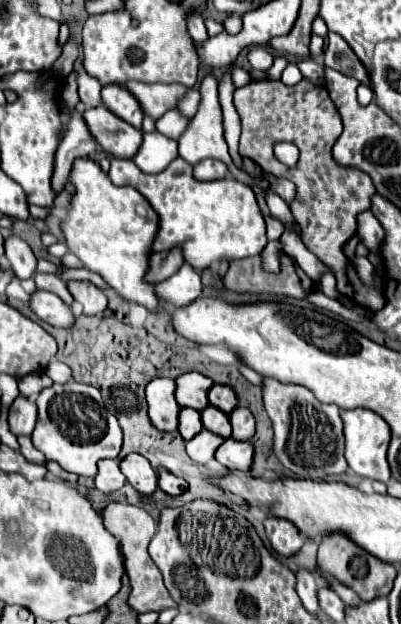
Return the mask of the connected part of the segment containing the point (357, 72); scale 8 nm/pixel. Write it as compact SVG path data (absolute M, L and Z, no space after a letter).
M333 32L327 34L327 46L325 46L323 58L325 58L325 66L339 70L347 76L353 76L353 78L361 80L363 84L371 84L371 80L365 72L365 66L359 62L359 58L353 54L351 46L347 46L347 42L339 34L333 34Z

